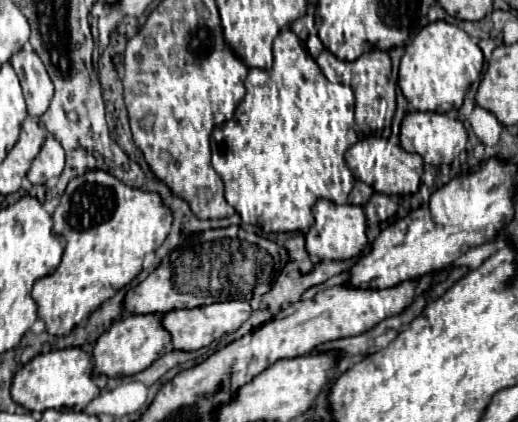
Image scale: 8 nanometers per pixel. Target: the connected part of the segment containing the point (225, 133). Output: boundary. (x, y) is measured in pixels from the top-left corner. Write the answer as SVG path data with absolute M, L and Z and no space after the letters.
M290 28L282 30L278 34L278 38L274 40L274 66L270 70L256 70L256 68L250 70L248 78L244 80L244 86L246 86L244 102L236 108L232 120L222 124L220 128L216 128L212 134L212 168L224 180L226 200L230 206L234 206L234 210L240 214L244 224L260 226L264 232L274 232L274 234L278 234L278 232L308 232L310 224L314 222L312 206L316 204L316 200L324 198L334 204L346 204L346 198L354 186L354 176L344 162L344 152L356 142L356 132L352 128L352 124L354 124L354 92L350 86L344 88L342 84L330 84L326 80L326 76L322 74L322 70L318 68L318 64L314 62L314 58L308 54L304 44L298 40L298 36Z

